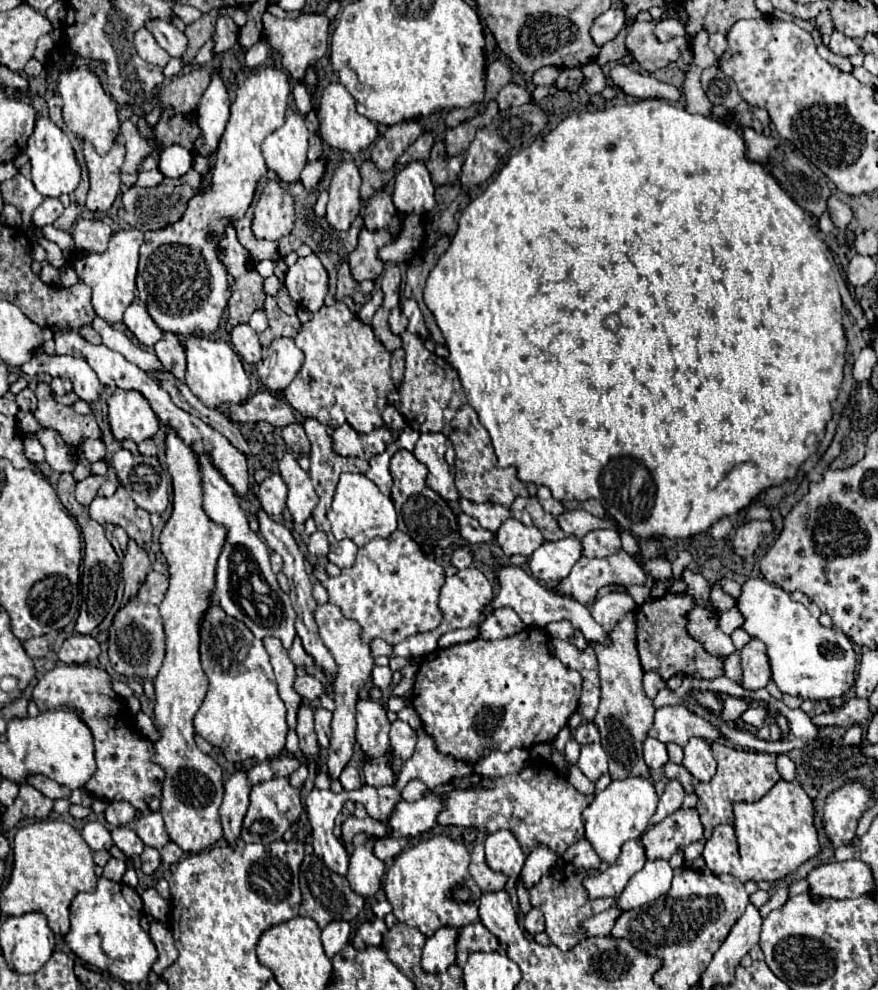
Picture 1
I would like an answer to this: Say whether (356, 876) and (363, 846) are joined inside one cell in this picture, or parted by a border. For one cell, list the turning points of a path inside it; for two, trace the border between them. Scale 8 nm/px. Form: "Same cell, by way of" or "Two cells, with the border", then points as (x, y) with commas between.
Same cell, by way of (359, 861)

